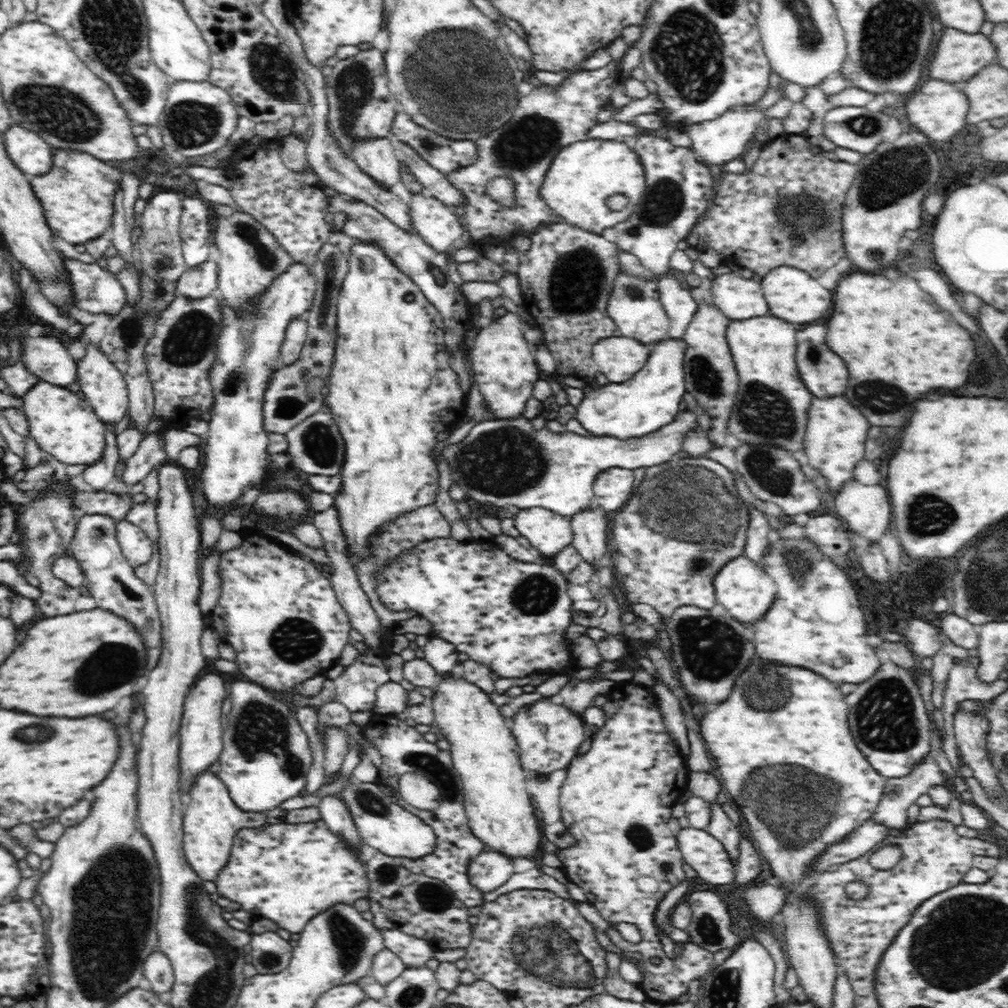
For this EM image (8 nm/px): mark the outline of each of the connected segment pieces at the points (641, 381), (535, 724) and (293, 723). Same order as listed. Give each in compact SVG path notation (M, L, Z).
M668 339L666 342L658 343L658 346L649 354L646 364L630 380L622 383L609 382L604 386L595 385L584 381L581 387L583 398L576 407L576 417L578 422L588 434L597 437L610 436L620 440L626 440L632 437L640 437L651 432L657 431L658 428L665 427L666 424L673 422L678 414L678 404L682 400L682 394L685 387L685 352L688 350L682 339Z
M552 696L523 705L516 709L512 718L511 731L519 748L521 766L529 777L544 779L554 770L564 770L578 754L578 747L584 742L584 721L580 714L562 706L552 699Z
M234 682L230 684L232 710L227 714L226 728L223 728L223 749L219 756L220 772L217 778L228 789L231 799L238 808L246 812L267 812L280 806L284 800L302 794L307 786L307 774L312 764L312 752L308 747L308 736L298 723L294 712L276 700L274 694L266 692L258 683Z

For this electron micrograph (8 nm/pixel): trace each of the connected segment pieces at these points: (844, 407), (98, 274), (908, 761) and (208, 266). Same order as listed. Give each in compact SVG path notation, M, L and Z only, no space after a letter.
M813 396L812 407L808 410L805 432L803 460L827 479L827 486L837 490L843 483L853 478L853 468L864 459L864 446L868 434L868 420L850 406L844 398L834 396L834 400Z
M65 260L74 305L80 310L115 315L127 304L126 289L116 274L98 263Z
M891 661L878 667L878 674L858 684L856 690L846 696L854 740L874 770L887 780L908 775L914 764L930 752L930 721L918 688L910 672Z
M211 260L180 274L177 280L177 294L188 298L204 298L217 288L218 265Z

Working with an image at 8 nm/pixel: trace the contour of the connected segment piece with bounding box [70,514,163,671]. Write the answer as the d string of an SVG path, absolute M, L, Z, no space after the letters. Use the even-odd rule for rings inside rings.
M86 514L78 520L77 532L70 544L70 554L80 563L91 596L98 608L115 612L129 620L144 637L149 671L159 663L162 654L162 623L153 587L135 576L135 569L126 561L116 537L116 520L104 514Z

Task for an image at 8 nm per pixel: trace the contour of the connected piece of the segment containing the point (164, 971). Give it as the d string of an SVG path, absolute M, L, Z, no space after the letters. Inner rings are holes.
M160 950L146 957L143 966L144 978L150 982L152 992L160 995L170 992L175 982L175 976L170 959Z

